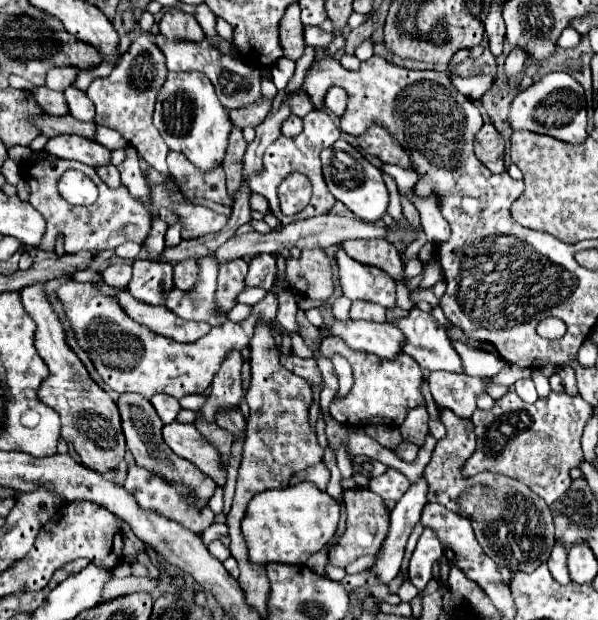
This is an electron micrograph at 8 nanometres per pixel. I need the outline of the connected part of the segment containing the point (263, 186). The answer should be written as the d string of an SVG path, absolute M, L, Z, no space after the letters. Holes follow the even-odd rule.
M311 110L305 118L303 118L303 132L299 136L279 136L277 142L273 142L265 154L263 154L263 170L257 172L257 174L251 174L249 176L249 188L253 192L259 192L263 194L269 204L271 204L271 212L281 220L281 224L289 224L293 220L301 220L301 218L311 218L311 216L319 216L319 214L327 214L333 204L335 204L335 198L333 194L329 192L329 188L325 186L325 180L323 180L323 172L321 172L321 150L325 150L327 146L331 146L333 142L337 142L339 138L339 128L333 124L333 120L327 116L327 112L323 110ZM291 172L303 172L305 176L309 176L311 184L313 184L313 196L311 196L311 202L307 204L307 208L301 212L301 214L295 214L295 216L285 216L279 208L279 200L277 200L277 186L281 184L281 180L291 174Z

